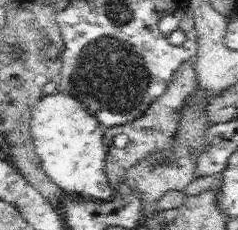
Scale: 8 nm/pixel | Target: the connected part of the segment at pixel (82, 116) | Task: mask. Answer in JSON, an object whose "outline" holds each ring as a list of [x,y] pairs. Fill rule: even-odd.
{"outline":[[[56,91],[34,104],[30,116],[33,146],[48,178],[66,194],[96,201],[112,199],[112,186],[105,173],[108,148],[103,137],[106,127],[88,112],[84,103]]]}

